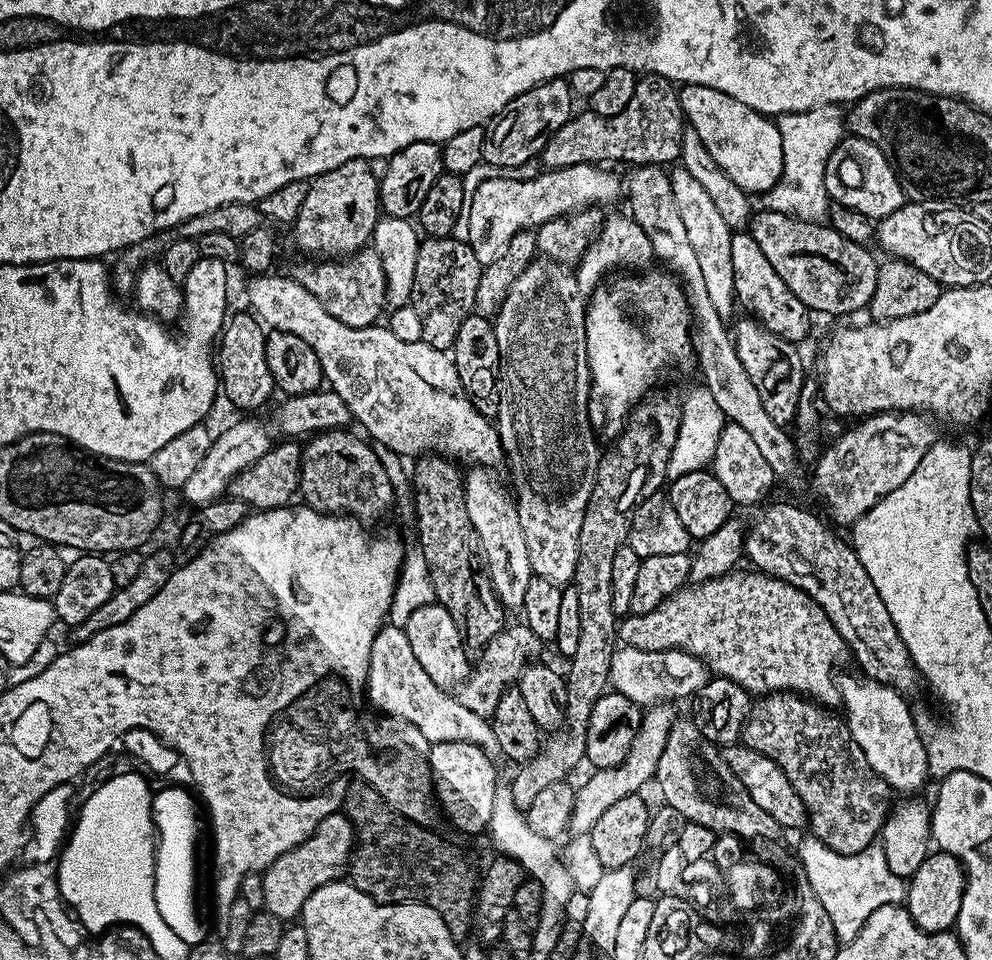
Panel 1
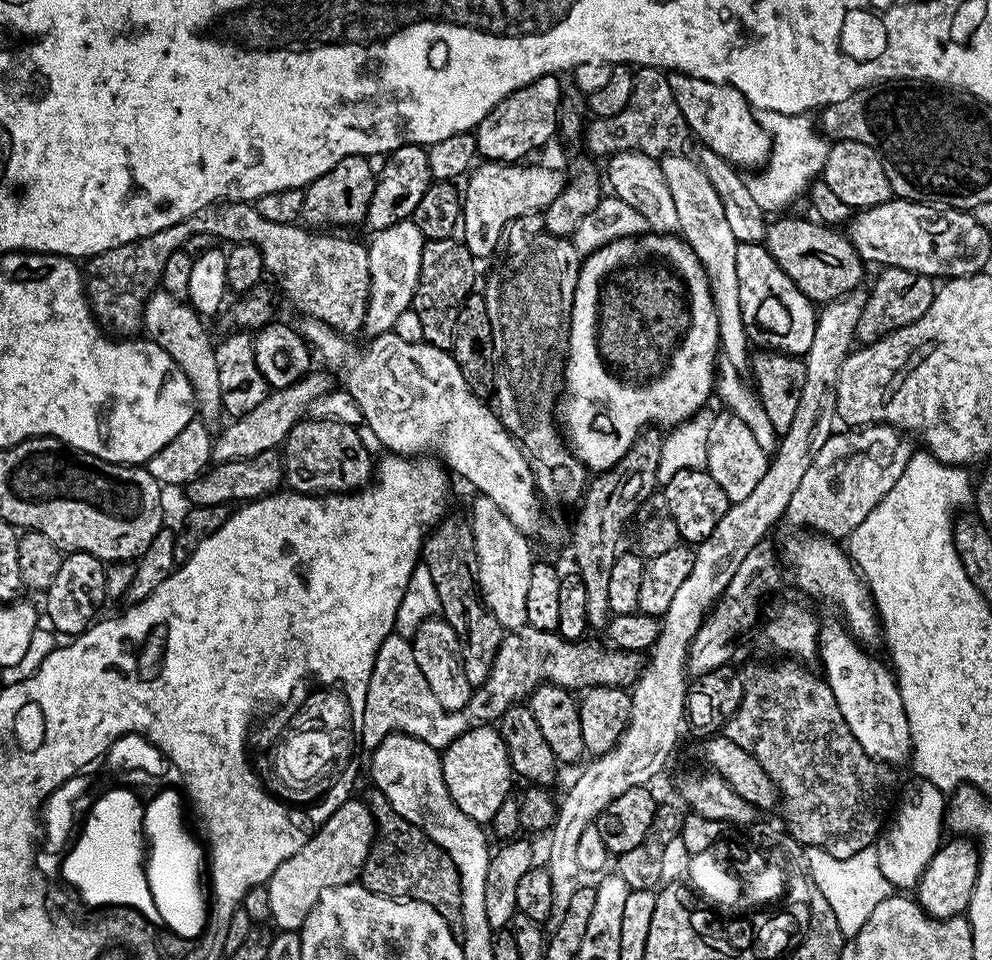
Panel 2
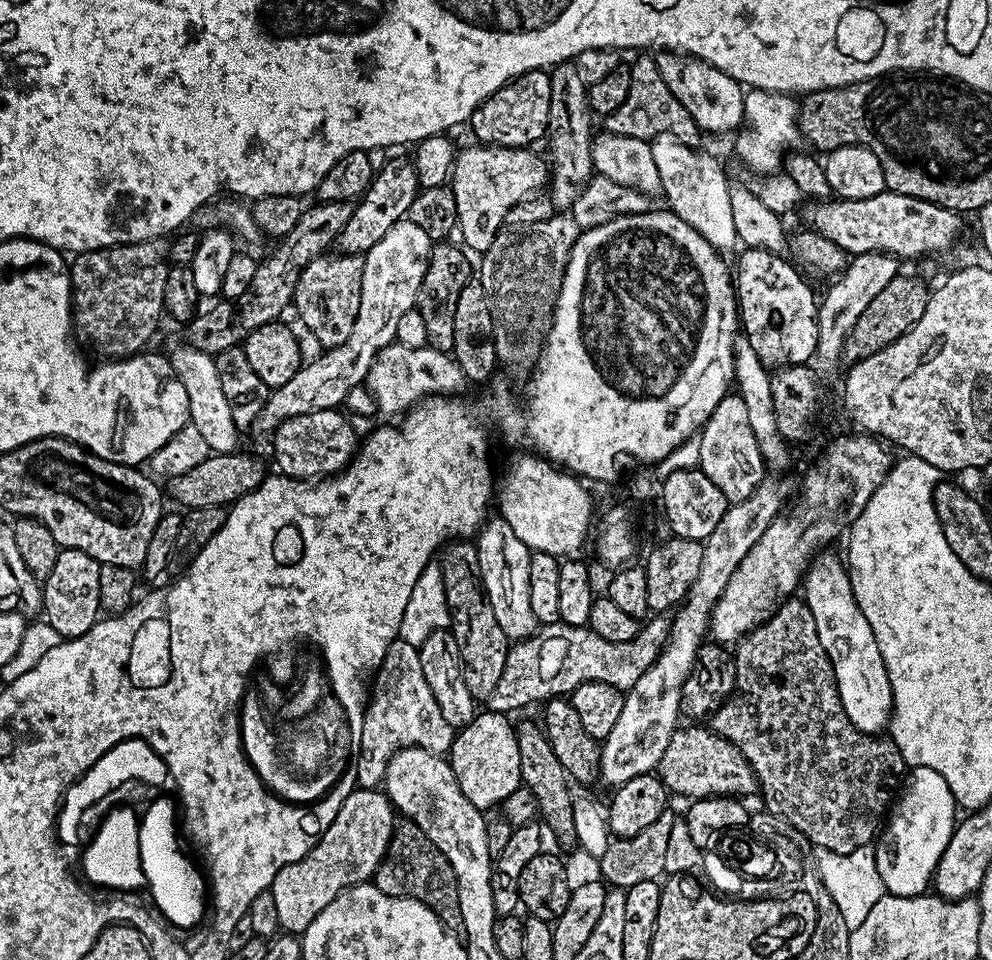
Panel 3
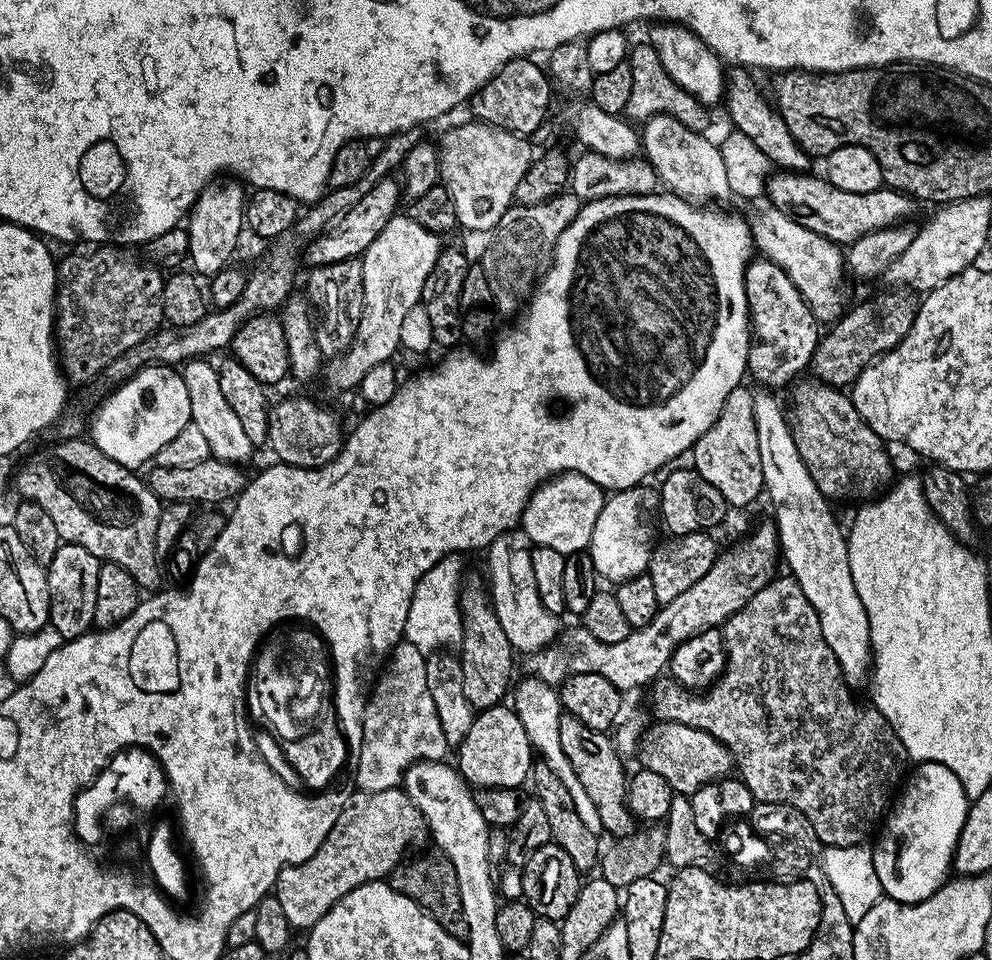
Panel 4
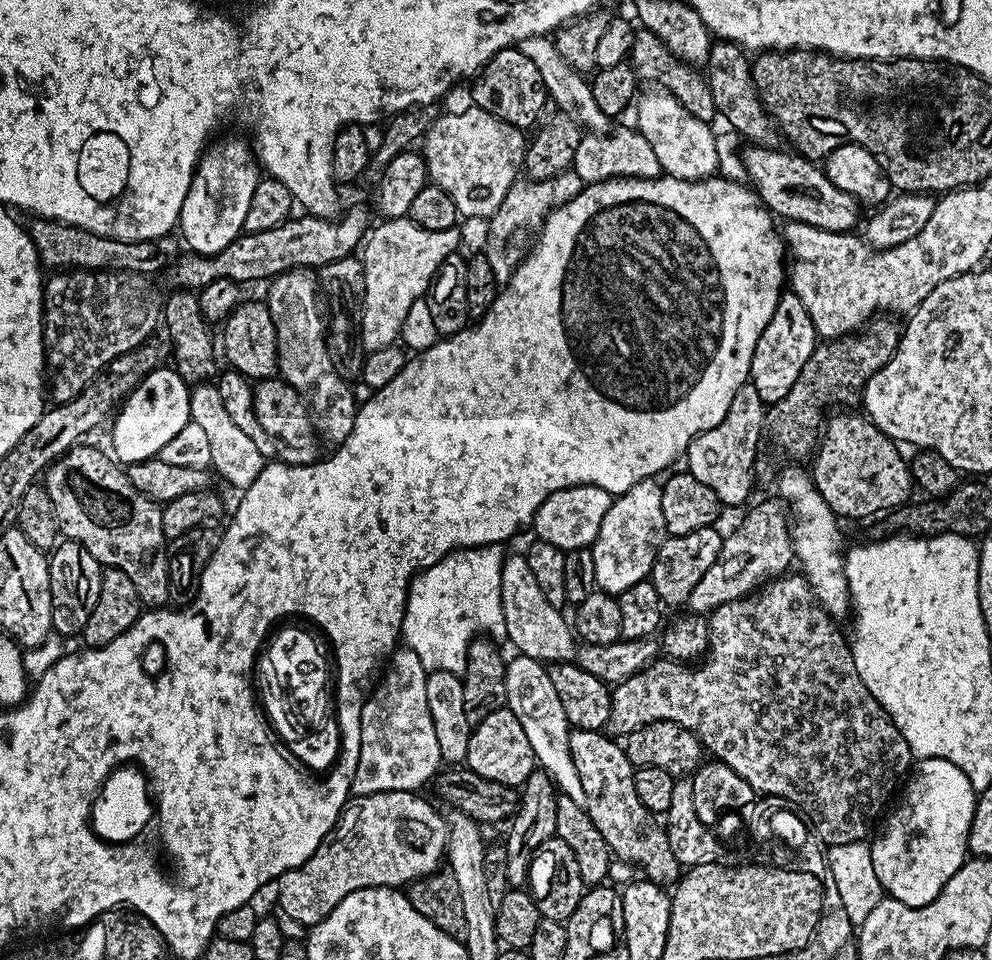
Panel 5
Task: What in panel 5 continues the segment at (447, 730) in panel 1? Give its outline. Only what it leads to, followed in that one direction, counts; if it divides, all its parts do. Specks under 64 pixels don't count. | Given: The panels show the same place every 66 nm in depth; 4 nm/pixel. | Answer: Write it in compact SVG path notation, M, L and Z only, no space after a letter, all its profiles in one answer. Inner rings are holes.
M400 646L393 651L387 661L386 671L379 677L380 685L373 692L371 689L362 706L360 748L354 756L356 769L352 796L416 792L441 771L434 718L430 718L430 706L426 698L428 674L429 669L422 666L422 658L418 658L414 650Z

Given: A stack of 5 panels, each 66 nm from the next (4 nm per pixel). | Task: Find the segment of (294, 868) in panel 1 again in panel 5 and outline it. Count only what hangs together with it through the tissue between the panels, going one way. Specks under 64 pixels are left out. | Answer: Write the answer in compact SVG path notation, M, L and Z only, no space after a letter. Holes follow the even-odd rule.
M379 792L378 794L370 794L369 796L352 796L341 812L336 827L330 830L330 834L320 843L318 850L314 850L314 854L302 866L298 866L289 872L283 872L278 881L280 887L280 912L285 916L294 918L299 924L311 926L319 924L321 920L326 919L330 914L330 910L334 910L334 906L338 906L338 902L342 902L342 898L346 898L346 894L350 894L354 890L362 890L363 888L394 888L399 889L401 886L407 886L414 880L420 880L424 876L431 876L433 872L441 867L442 861L445 859L448 851L448 821L442 815L436 813L436 808L428 800L423 800L420 794L416 792Z

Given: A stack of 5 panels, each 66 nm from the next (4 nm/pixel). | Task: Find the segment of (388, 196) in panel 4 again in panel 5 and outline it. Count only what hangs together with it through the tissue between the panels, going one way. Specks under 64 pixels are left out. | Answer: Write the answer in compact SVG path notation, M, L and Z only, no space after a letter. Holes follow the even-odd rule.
M352 208L348 213L346 212L337 220L304 214L301 215L301 220L289 218L270 230L244 232L239 240L226 246L226 250L222 250L216 256L181 255L170 274L180 283L177 285L181 289L199 290L218 278L237 282L245 282L244 280L268 282L272 277L288 272L291 268L319 270L330 262L338 262L342 258L353 255L363 245L370 231L366 209Z

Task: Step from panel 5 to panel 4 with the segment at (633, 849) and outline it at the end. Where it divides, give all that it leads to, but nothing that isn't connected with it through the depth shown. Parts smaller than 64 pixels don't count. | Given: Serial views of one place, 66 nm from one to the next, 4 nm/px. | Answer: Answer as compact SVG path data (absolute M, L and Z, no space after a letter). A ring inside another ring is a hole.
M564 714L559 723L559 741L562 742L562 753L570 760L574 774L586 790L587 797L597 807L603 831L612 835L612 838L631 836L634 832L634 817L626 803L628 776L624 772L625 761L617 752L609 733L590 730L590 726L578 722L578 718Z

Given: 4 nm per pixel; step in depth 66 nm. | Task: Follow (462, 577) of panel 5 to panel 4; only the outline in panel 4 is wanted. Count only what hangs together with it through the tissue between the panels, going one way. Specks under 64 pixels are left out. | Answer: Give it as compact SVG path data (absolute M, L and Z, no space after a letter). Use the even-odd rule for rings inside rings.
M459 555L444 556L418 582L414 598L410 602L410 614L406 618L404 640L418 646L425 654L444 650L447 644L459 645L462 639L462 622L460 621L460 586L462 569Z

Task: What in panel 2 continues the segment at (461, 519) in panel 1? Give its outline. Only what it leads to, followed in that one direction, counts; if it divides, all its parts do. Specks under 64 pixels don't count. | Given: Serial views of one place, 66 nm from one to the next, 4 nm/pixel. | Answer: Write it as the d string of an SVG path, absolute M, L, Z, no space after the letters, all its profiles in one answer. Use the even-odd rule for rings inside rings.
M445 517L425 537L421 559L430 570L434 590L438 590L443 619L454 626L454 634L458 634L460 639L460 661L462 670L466 670L466 678L474 686L486 682L506 630L484 605L484 595L478 582L477 546L474 545L471 525L465 519Z

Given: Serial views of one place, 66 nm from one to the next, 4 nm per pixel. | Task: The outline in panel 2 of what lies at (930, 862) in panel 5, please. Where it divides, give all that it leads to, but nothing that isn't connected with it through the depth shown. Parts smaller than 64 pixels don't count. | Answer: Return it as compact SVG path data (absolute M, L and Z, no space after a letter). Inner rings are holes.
M935 779L933 780L912 780L905 786L904 793L901 796L899 793L898 803L874 845L878 854L878 866L882 866L882 874L886 874L893 889L915 889L920 883L926 866L930 866L930 858L934 858L934 854L942 847L940 835L946 832L946 796L940 793L941 785Z

